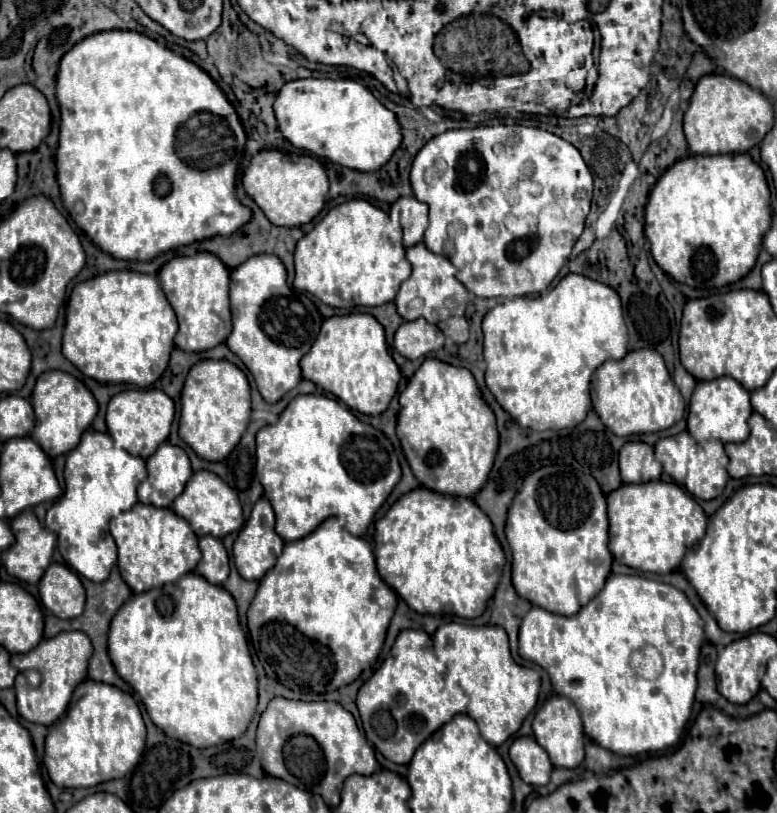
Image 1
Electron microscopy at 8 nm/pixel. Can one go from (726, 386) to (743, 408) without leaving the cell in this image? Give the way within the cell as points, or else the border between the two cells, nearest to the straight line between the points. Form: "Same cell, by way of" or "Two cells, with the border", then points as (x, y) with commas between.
Same cell, by way of (733, 387)

